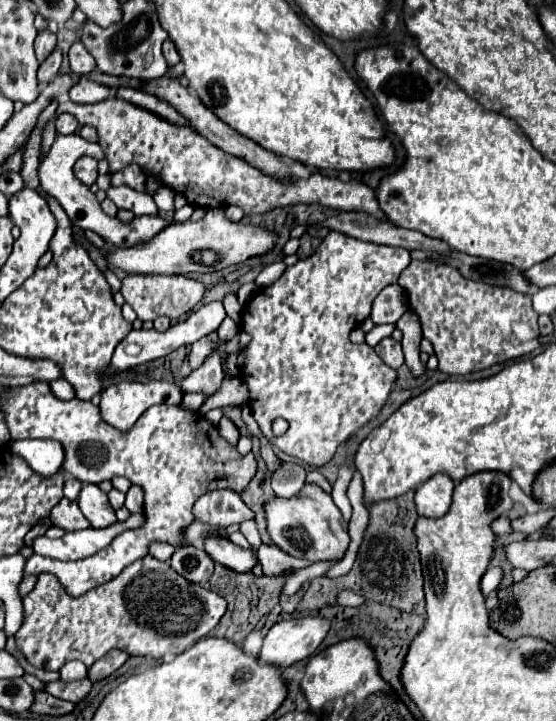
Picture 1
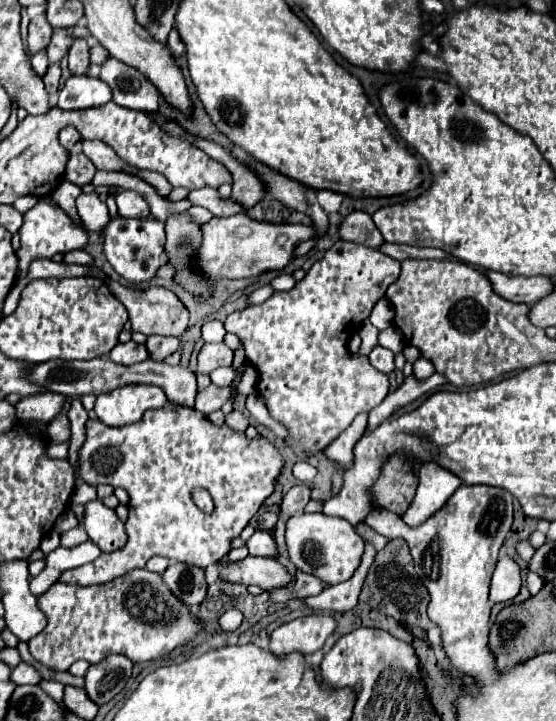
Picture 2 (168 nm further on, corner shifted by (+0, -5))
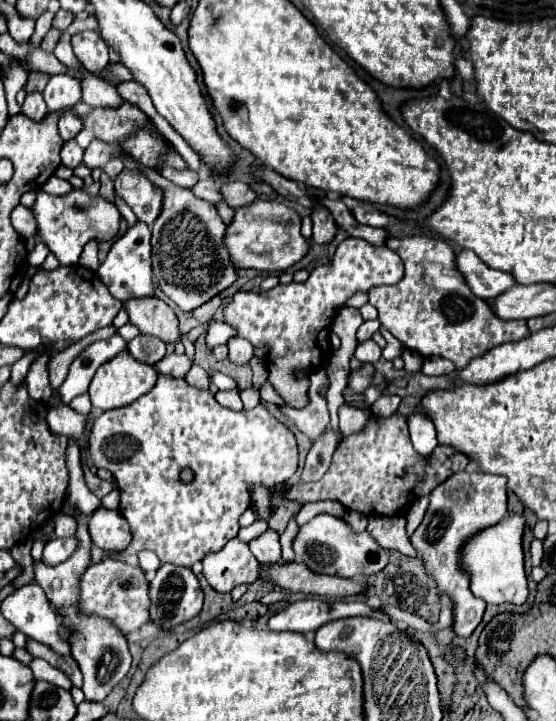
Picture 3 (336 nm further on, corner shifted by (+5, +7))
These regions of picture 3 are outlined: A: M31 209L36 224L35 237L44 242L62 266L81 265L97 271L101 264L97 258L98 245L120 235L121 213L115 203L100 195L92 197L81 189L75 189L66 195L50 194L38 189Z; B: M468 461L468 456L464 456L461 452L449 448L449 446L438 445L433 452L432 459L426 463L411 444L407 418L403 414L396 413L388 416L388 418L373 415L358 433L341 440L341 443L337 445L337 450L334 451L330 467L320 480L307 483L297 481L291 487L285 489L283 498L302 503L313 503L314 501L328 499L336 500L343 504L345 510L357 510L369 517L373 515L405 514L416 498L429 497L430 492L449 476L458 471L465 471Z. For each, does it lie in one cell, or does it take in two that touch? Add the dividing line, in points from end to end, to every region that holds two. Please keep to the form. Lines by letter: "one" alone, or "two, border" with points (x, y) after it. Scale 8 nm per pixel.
A: two, border (100, 243), (95, 238), (92, 238), (83, 247), (78, 259), (79, 264)
B: one

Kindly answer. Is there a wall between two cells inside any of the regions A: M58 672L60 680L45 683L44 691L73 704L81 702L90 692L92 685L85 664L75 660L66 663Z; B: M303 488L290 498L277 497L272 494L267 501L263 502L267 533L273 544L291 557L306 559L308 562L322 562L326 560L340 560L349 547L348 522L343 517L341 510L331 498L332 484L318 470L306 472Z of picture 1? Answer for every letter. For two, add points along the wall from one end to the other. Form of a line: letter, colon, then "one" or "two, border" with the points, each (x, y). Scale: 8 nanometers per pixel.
A: two, border (87, 678), (83, 677), (79, 680), (70, 680), (68, 682), (60, 680)
B: two, border (306, 483), (314, 482), (330, 493)

